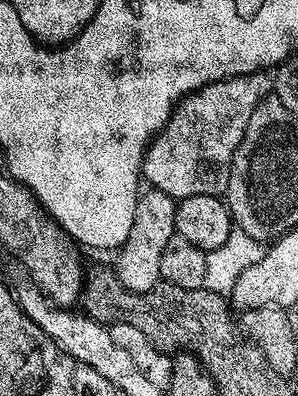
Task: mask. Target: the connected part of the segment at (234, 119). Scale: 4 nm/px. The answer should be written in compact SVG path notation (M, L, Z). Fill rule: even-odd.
M267 70L216 80L179 101L175 111L171 113L165 136L183 136L183 140L195 140L195 144L203 144L203 160L207 160L207 164L215 164L215 160L230 163L254 108L268 99L272 92L273 76Z

